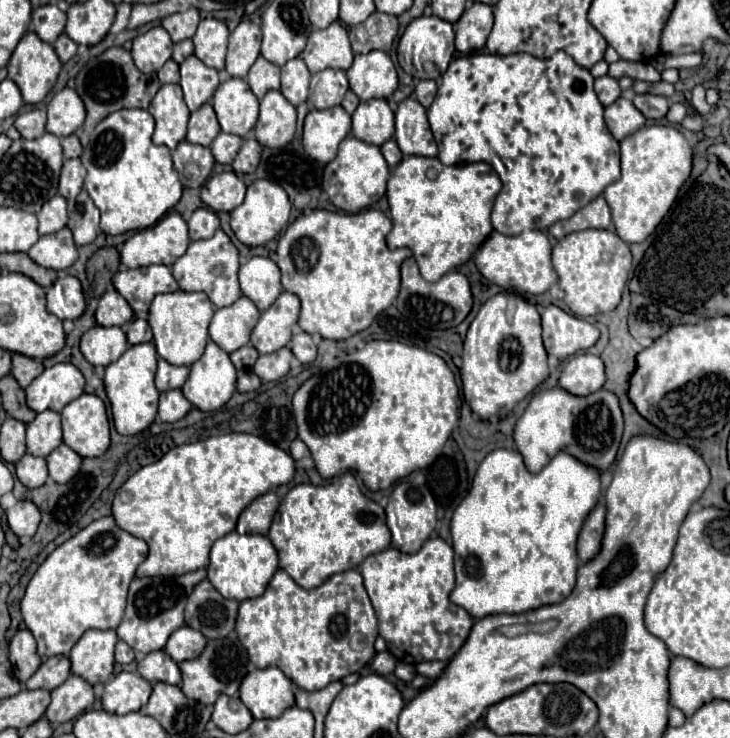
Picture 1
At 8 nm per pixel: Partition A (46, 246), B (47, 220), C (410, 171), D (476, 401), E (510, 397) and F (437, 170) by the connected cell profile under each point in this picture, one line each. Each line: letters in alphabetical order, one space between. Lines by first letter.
A
B
C F
D E

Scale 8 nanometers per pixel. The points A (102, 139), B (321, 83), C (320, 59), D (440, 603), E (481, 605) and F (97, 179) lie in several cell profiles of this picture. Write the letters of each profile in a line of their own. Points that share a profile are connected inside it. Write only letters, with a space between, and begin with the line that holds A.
A F
B
C
D
E

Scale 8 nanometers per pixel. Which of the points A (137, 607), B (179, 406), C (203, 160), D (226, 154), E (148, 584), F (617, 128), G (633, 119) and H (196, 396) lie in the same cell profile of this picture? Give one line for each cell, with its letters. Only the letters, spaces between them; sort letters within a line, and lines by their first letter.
A E
B
C
D
F G
H

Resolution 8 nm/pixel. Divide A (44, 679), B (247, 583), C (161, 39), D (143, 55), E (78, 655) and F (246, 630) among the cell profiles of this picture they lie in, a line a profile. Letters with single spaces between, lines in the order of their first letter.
A
B
C D
E
F

